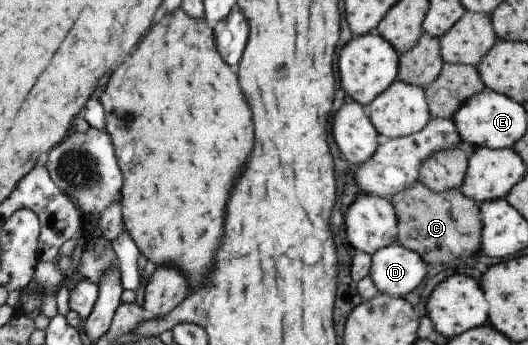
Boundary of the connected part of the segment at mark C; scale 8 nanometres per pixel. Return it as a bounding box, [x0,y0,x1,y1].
[388,181,480,264]

